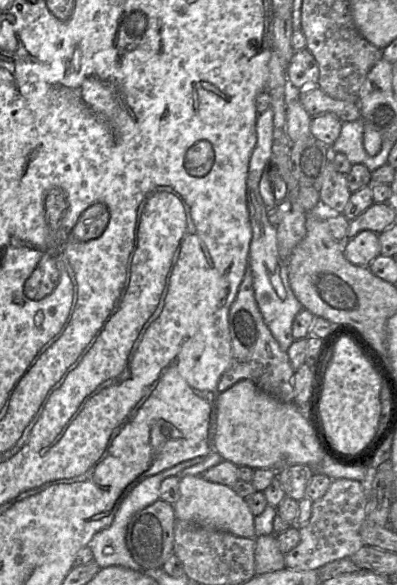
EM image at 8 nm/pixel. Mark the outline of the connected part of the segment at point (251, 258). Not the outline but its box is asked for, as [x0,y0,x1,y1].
[246,107,303,351]

